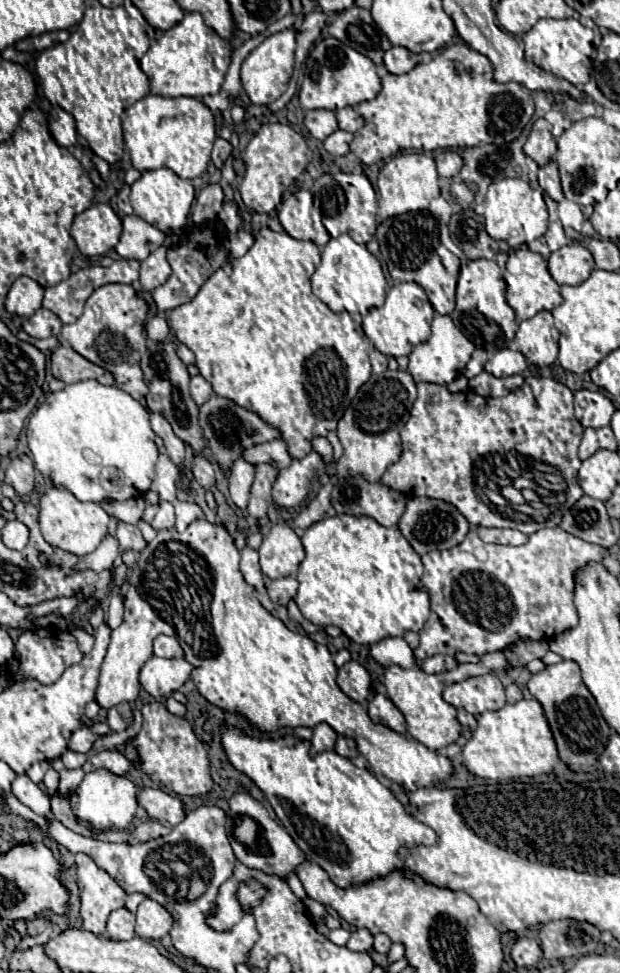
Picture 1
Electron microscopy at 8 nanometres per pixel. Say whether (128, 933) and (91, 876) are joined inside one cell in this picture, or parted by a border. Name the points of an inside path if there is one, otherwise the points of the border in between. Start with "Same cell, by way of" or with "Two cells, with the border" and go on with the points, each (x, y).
Two cells, with the border (105, 936), (108, 917), (110, 916), (110, 913), (112, 913), (112, 911), (115, 911), (116, 909), (121, 909), (125, 906)

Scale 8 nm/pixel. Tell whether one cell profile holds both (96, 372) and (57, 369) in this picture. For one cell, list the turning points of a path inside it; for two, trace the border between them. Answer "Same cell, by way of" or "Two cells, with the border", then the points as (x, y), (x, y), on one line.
Same cell, by way of (75, 367)

